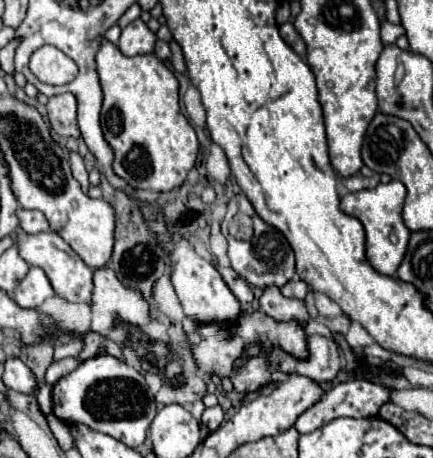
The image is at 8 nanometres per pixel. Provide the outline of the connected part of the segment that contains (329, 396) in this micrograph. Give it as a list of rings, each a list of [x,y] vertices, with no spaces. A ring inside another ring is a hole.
[[[349,379],[345,383],[339,383],[335,385],[333,389],[329,389],[321,401],[317,401],[313,407],[309,407],[295,423],[295,429],[299,433],[311,433],[319,427],[323,427],[325,423],[333,421],[333,419],[339,419],[339,417],[375,417],[379,407],[383,403],[389,401],[389,389],[387,387],[381,387],[381,385],[375,385],[367,379]]]

